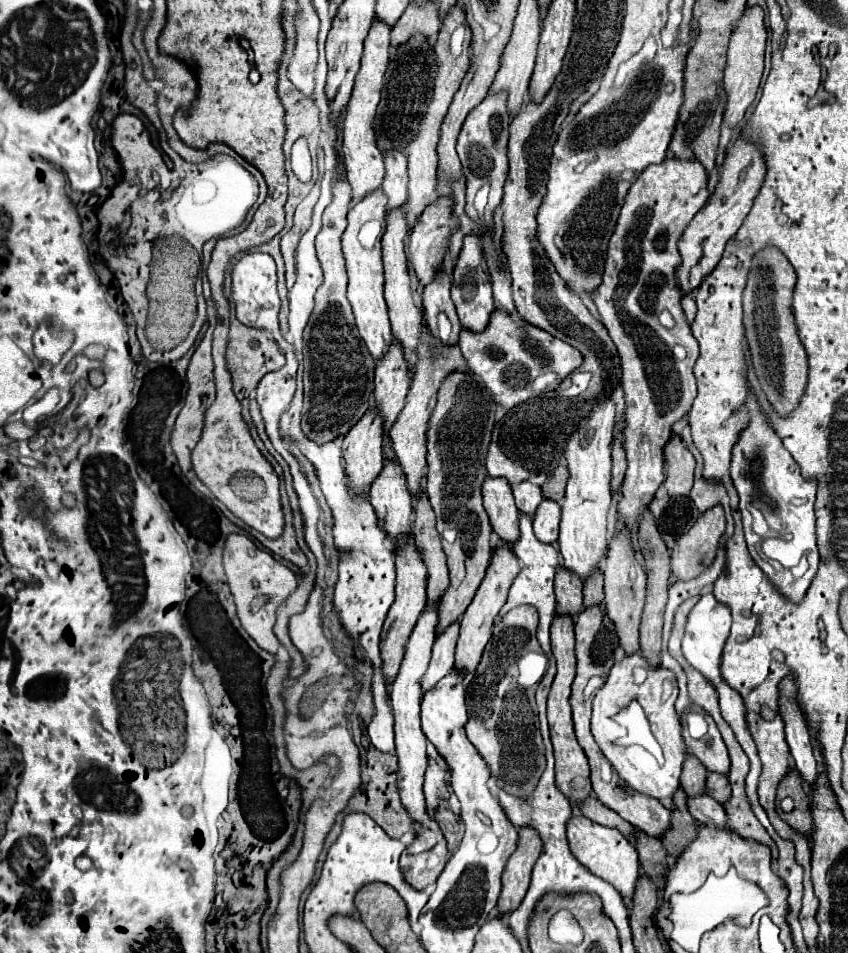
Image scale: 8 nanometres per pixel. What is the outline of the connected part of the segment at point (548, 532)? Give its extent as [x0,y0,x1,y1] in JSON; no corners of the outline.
[534,500,562,544]

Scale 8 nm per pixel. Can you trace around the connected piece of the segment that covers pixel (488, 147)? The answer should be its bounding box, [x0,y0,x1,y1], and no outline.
[458,92,510,220]

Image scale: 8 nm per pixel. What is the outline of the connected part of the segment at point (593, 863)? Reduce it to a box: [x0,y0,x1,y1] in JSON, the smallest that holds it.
[568,816,640,902]

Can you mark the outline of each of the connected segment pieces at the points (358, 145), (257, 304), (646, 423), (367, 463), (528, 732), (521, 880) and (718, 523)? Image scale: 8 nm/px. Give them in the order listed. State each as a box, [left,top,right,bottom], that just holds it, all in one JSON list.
[[342,20,390,206],[232,254,280,324],[592,158,708,532],[342,406,384,492],[466,606,546,800],[498,826,542,914],[670,504,726,582]]

